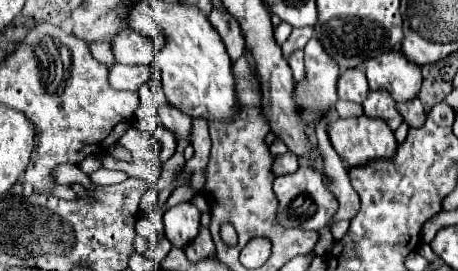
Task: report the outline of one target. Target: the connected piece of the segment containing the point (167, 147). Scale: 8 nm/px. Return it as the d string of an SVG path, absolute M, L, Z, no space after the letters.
M159 127L155 133L153 133L153 139L157 141L159 145L159 159L169 159L173 153L175 153L175 147L177 147L177 141L175 141L175 135L171 135L171 131L167 131L165 127Z

